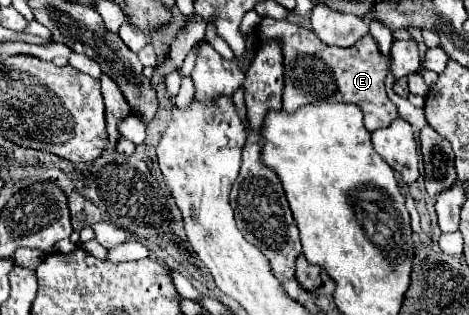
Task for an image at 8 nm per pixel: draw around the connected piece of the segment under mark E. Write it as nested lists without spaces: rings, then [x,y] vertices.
[[[262,19],[258,27],[260,43],[278,41],[284,55],[284,111],[294,113],[306,103],[354,103],[364,113],[364,125],[372,133],[382,129],[398,117],[396,105],[388,99],[384,89],[384,77],[390,61],[380,53],[376,41],[366,35],[352,47],[332,47],[296,23],[284,23],[274,19]]]

